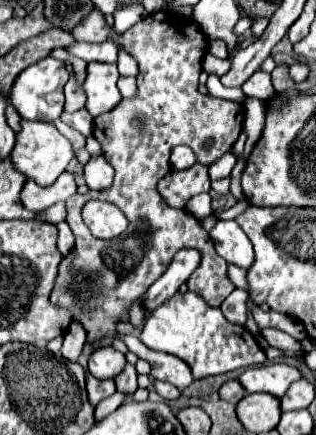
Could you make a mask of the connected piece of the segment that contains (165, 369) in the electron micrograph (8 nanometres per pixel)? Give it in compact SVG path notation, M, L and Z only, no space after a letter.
M116 334L116 338L120 338L126 346L134 346L134 352L138 354L138 358L144 358L144 360L150 362L150 366L152 366L150 376L154 380L162 380L162 382L174 384L180 390L184 390L186 386L190 386L190 382L194 380L192 374L190 374L188 364L182 362L182 360L178 360L176 356L146 348L140 342L140 338L134 336L134 334Z

